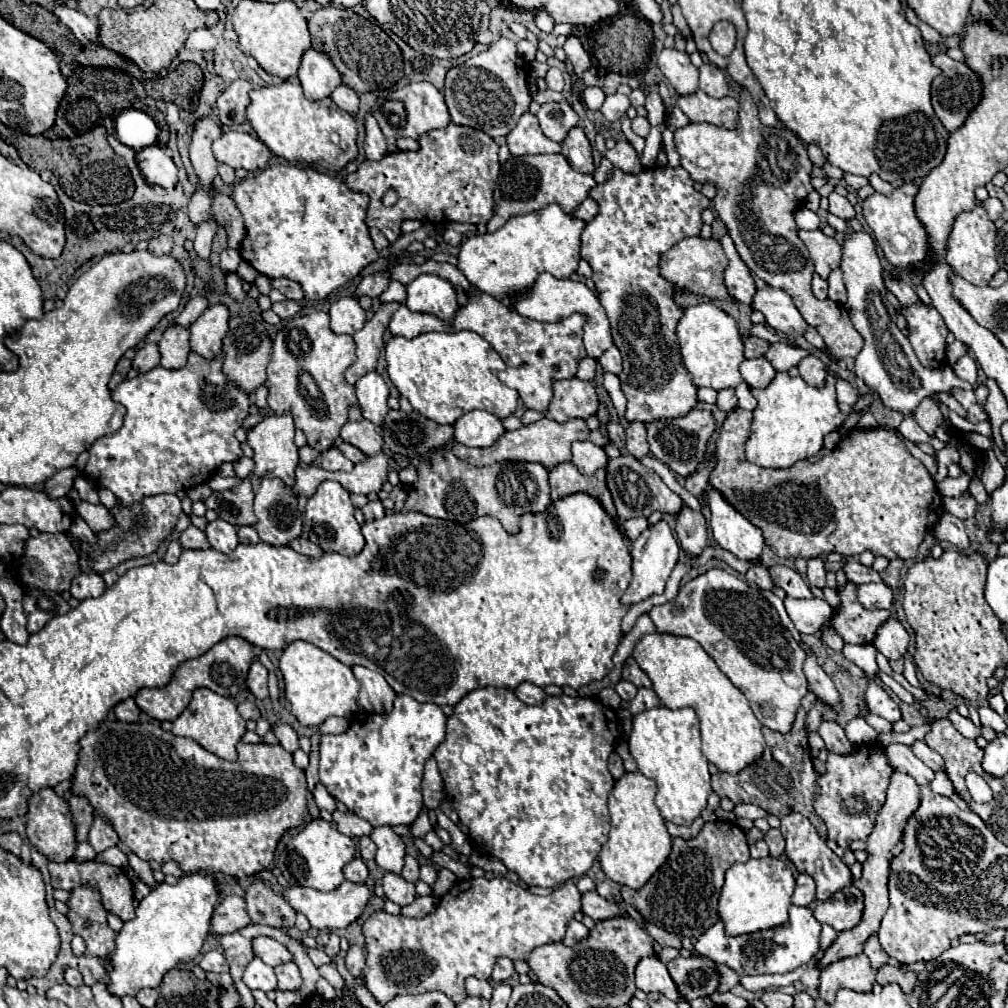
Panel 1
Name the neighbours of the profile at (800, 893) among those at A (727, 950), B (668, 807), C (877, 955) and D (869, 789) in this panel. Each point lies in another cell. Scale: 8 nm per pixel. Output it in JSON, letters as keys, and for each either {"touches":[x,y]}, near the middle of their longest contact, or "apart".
{"A":{"touches":[801,906]},"B":"apart","C":"apart","D":"apart"}

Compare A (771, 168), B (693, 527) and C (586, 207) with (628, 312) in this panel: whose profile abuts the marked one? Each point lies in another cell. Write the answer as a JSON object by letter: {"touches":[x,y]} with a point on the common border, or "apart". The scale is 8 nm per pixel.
{"A":{"touches":[687,173]},"B":"apart","C":{"touches":[597,210]}}

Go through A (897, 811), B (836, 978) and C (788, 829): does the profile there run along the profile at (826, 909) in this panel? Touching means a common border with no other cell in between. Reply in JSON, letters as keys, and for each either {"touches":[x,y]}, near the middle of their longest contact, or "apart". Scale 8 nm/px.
{"A":{"touches":[862,911]},"B":"apart","C":{"touches":[834,894]}}

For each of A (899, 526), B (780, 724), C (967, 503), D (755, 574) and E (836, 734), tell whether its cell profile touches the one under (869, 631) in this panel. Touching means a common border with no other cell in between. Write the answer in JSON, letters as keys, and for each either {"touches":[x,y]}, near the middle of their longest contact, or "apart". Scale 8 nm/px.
{"A":"apart","B":"apart","C":"apart","D":"apart","E":"apart"}

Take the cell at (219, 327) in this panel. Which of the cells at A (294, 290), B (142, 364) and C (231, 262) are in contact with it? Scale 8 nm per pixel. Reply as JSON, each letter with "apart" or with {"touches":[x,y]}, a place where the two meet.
{"A":"apart","B":"apart","C":"apart"}

